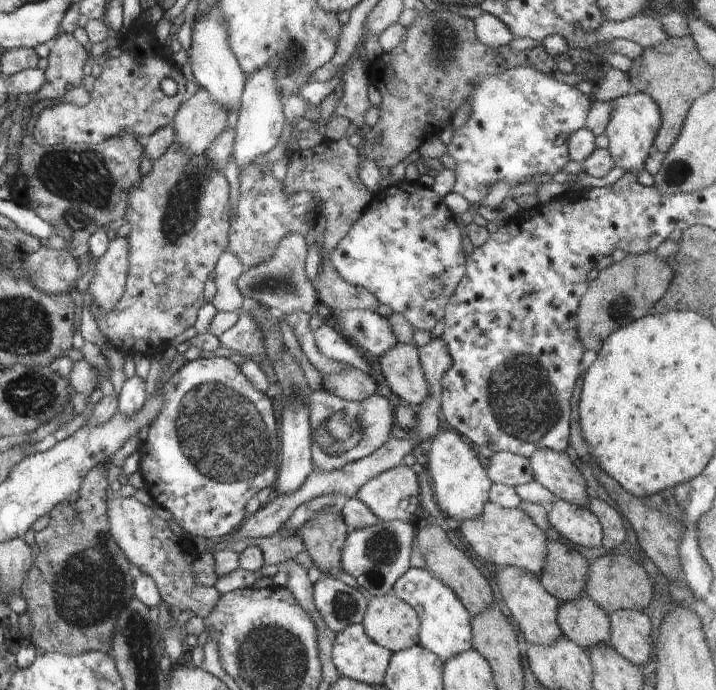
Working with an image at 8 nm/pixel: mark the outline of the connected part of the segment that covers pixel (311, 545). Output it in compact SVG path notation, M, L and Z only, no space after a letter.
M339 504L314 513L306 523L301 525L298 535L303 539L304 548L307 550L313 564L318 567L322 574L337 578L339 570L342 570L340 563L341 549L348 532Z

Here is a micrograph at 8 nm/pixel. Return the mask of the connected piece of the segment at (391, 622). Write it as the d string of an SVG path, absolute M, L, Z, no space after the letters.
M393 594L373 596L367 602L362 623L366 635L375 644L389 649L392 653L411 648L419 643L419 617L416 612Z

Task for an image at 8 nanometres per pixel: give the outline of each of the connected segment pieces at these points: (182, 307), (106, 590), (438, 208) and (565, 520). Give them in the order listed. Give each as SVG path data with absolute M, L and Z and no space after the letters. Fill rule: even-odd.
M177 144L171 145L162 159L156 160L152 171L143 176L139 186L129 193L129 206L123 219L130 224L128 281L123 296L114 309L104 311L88 290L78 294L78 301L91 309L100 332L110 346L122 351L126 357L136 353L144 357L161 355L172 339L192 327L199 309L206 304L204 285L215 270L220 256L229 244L229 183L205 156L183 154Z
M108 464L94 466L86 474L85 480L82 482L79 496L76 501L60 502L52 508L50 512L50 523L41 532L36 532L35 539L38 544L38 554L34 558L33 567L30 568L25 581L22 584L20 594L24 594L24 598L28 600L28 617L31 619L33 632L31 635L31 643L36 647L36 655L44 655L45 653L84 653L89 651L99 651L111 653L113 639L118 618L121 616L122 610L133 600L133 583L135 582L135 571L130 562L123 556L122 550L118 548L111 536L108 525L108 503L112 497L108 484Z
M406 179L378 190L366 206L362 217L351 227L351 230L340 240L330 259L335 270L348 283L366 288L379 304L388 305L401 315L414 330L432 332L436 324L443 320L445 307L454 295L458 284L466 271L467 254L462 248L461 233L454 220L454 214L447 208L444 198L431 188ZM428 278L438 278L442 291L436 298L426 298L422 294L424 282Z
M557 499L548 513L556 531L574 544L586 548L603 546L603 529L598 518L586 508Z

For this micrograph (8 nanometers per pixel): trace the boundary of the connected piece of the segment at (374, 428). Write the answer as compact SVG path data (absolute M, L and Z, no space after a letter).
M326 390L312 391L309 395L311 425L311 456L316 469L336 471L349 463L380 451L392 434L395 410L384 396L374 394L361 402L346 401Z

